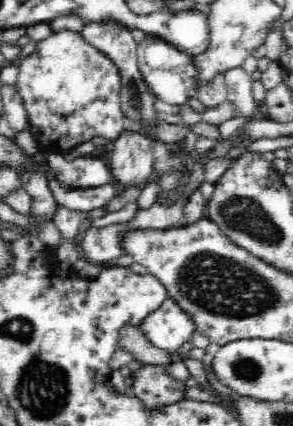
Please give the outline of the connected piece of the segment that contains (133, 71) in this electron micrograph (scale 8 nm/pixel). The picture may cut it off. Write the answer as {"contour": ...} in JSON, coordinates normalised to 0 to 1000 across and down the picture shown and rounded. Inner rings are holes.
{"contour":[[[396,52],[297,54],[287,56],[270,77],[287,99],[328,120],[341,120],[369,141],[382,141],[389,155],[403,160],[403,174],[410,174],[410,256],[437,289],[471,286],[491,300],[536,300],[536,293],[553,286],[553,282],[532,279],[526,242],[532,242],[536,228],[512,216],[505,197],[478,171],[468,141],[471,103],[457,96],[437,66],[396,59]]]}

